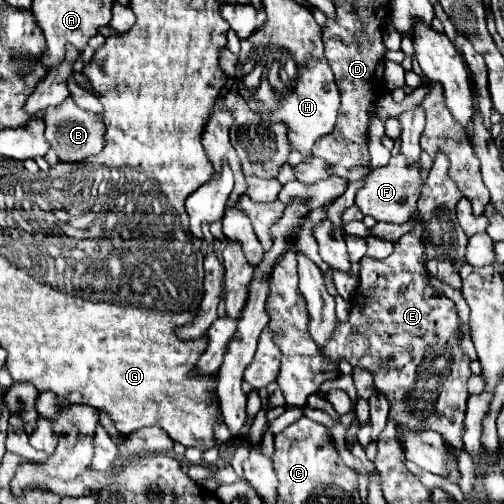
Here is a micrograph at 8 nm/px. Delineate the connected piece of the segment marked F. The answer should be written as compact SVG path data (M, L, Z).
M392 156L390 164L384 168L374 168L356 190L356 206L364 216L372 216L378 222L394 222L402 224L408 222L408 214L416 210L416 200L420 194L420 170L418 166L408 168L404 156Z

